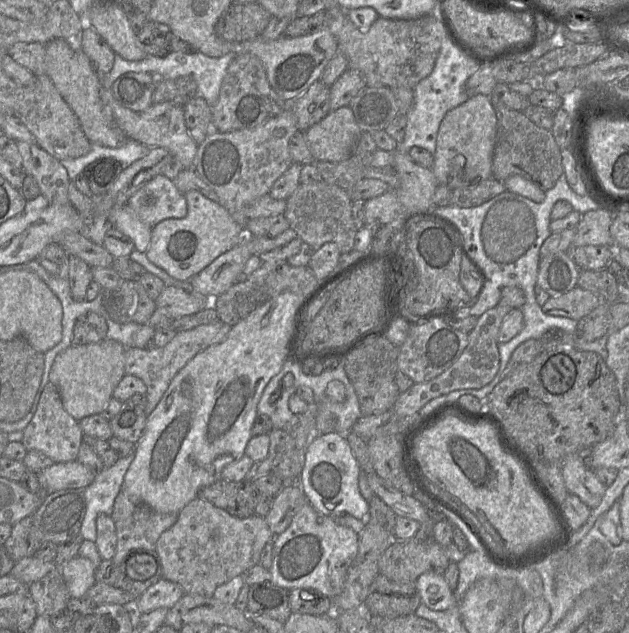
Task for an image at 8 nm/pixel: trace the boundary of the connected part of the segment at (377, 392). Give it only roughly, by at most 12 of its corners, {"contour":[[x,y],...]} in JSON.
{"contour":[[381,336],[345,357],[362,416],[392,409],[399,347]]}

